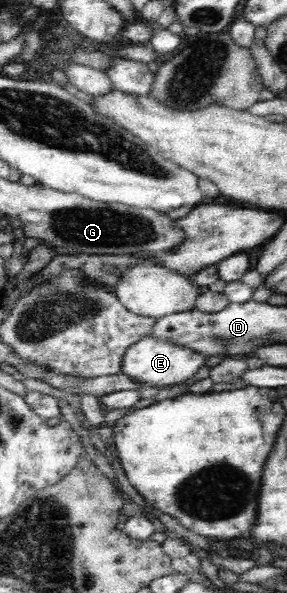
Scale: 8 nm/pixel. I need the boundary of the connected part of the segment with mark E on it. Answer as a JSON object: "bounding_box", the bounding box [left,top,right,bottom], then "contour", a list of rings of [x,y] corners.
{"bounding_box":[121,335,205,388],"contour":[[[147,335],[126,350],[122,358],[121,372],[147,388],[183,387],[187,386],[183,385],[187,380],[191,380],[201,370],[205,359],[205,355],[193,347],[171,341],[167,337]]]}

